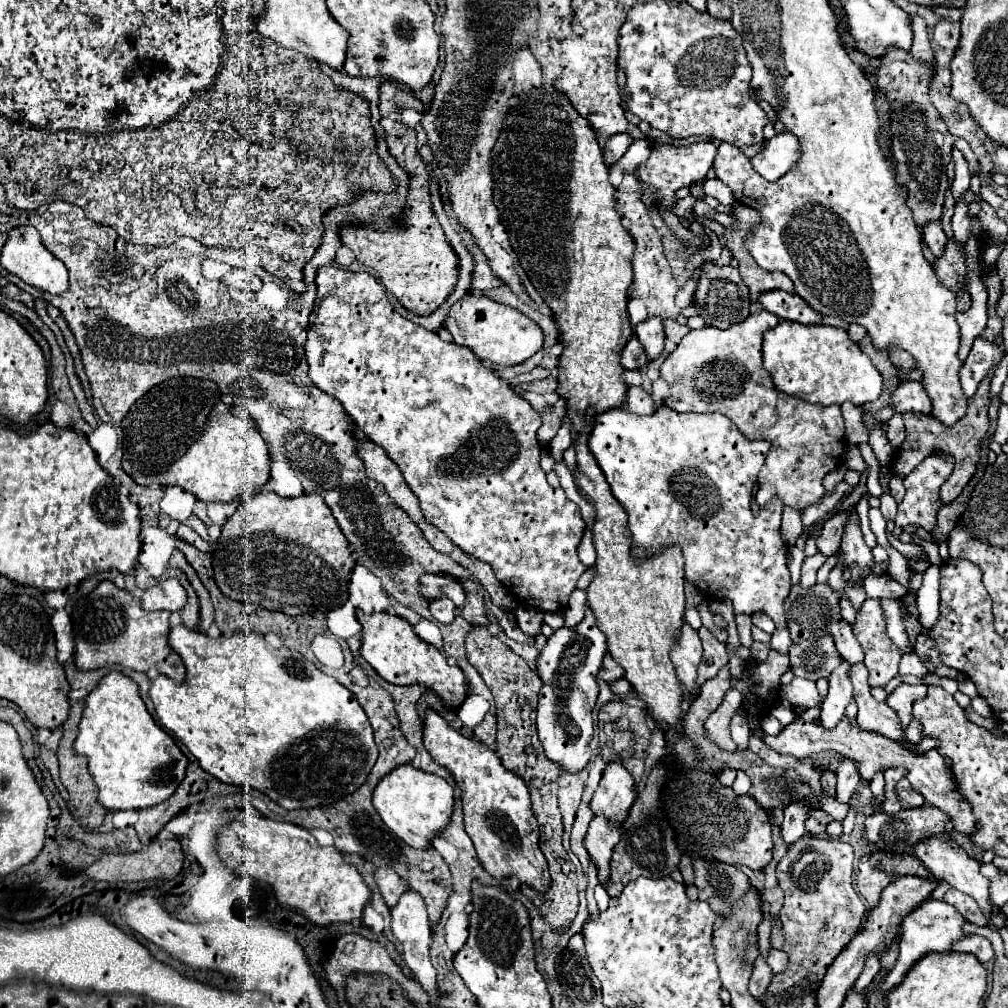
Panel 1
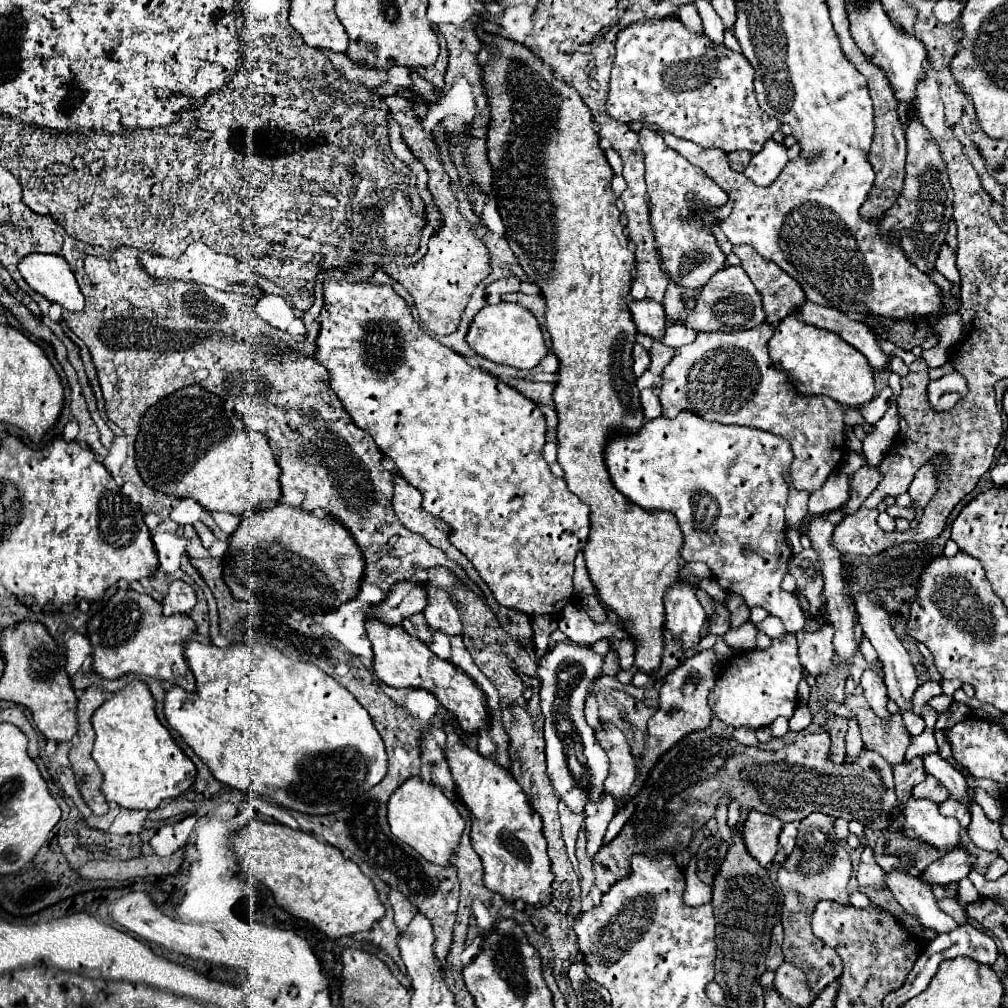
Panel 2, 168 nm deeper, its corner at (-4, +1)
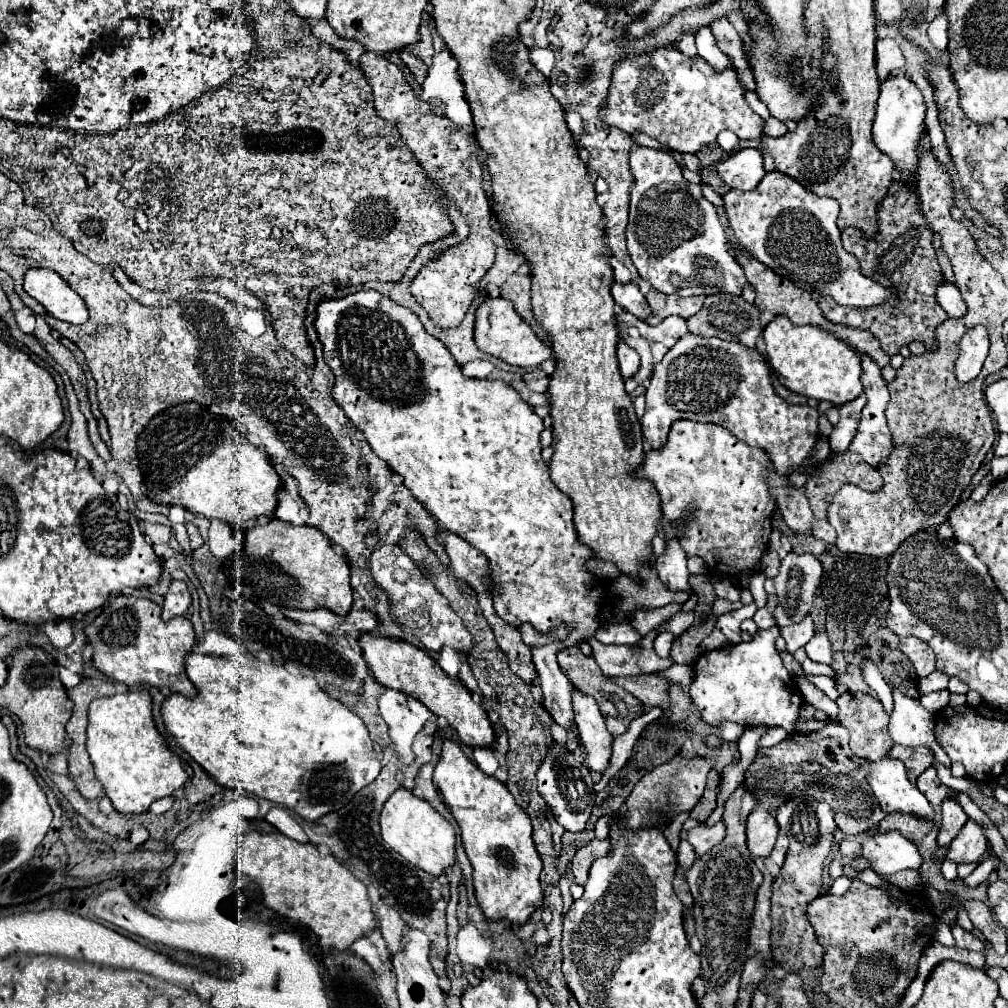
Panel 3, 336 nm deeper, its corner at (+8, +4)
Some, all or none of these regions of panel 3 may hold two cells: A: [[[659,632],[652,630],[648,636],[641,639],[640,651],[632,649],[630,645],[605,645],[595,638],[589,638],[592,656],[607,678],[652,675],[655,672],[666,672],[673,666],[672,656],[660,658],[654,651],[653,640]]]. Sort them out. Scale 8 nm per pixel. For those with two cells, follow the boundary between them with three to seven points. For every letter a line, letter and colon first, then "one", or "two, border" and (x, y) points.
A: one

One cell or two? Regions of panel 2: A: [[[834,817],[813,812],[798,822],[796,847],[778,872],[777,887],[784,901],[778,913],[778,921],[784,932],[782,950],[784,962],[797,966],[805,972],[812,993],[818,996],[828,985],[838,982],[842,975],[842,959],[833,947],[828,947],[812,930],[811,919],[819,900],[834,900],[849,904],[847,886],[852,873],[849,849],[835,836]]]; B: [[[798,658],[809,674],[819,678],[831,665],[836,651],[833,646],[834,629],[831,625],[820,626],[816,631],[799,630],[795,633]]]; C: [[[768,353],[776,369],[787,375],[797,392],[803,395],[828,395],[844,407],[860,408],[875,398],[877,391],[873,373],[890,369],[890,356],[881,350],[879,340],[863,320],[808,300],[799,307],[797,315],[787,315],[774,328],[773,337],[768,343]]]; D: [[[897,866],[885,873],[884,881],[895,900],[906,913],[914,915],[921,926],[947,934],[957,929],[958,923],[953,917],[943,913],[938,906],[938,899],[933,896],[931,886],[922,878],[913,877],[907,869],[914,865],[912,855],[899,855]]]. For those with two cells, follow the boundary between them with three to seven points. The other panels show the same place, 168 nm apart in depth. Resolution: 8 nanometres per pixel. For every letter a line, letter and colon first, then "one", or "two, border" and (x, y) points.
A: one
B: one
C: two, border (797, 314), (804, 322), (836, 332), (865, 357), (867, 364), (874, 371)
D: one

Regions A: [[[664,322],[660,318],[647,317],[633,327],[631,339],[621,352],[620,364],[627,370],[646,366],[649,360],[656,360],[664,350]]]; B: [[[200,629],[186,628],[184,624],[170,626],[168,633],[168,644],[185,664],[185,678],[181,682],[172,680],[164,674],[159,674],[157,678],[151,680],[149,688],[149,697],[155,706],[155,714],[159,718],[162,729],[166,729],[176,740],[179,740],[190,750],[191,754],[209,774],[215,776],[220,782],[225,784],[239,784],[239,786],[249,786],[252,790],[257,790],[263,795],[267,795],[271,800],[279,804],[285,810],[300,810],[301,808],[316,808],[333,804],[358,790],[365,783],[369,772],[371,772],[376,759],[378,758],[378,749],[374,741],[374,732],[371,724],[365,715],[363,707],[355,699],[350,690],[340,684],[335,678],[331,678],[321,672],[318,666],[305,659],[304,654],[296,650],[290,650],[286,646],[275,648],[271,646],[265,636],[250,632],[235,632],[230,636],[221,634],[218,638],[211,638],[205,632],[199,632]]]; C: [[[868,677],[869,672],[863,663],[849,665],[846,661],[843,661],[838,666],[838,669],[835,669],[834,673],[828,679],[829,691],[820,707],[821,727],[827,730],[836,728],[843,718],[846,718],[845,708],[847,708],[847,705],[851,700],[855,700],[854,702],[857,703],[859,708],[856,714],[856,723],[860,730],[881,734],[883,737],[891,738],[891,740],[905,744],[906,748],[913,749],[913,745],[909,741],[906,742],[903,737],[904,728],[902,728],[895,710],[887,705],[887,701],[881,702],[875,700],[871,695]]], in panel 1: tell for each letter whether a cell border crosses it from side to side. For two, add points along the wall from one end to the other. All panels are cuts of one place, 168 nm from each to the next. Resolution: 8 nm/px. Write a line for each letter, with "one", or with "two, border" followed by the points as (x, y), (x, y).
A: two, border (632, 334), (638, 339), (644, 349), (644, 354), (649, 359)
B: one
C: two, border (850, 665), (847, 668), (847, 678), (852, 689), (852, 699)

